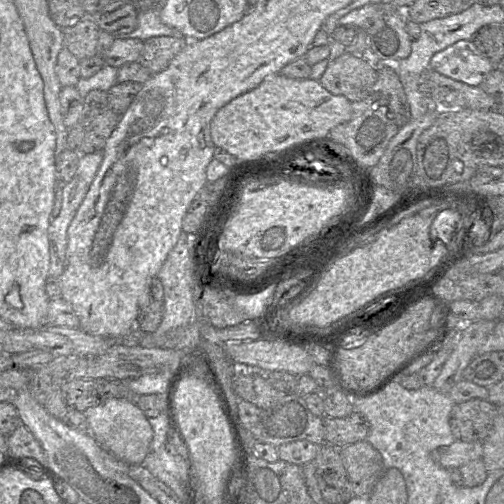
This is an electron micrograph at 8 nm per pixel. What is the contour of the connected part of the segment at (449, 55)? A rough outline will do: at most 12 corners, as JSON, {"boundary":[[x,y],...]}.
{"boundary":[[470,40],[434,54],[430,69],[479,86],[495,69]]}

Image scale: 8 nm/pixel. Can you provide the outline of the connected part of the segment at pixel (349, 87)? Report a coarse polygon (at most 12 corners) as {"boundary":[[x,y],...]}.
{"boundary":[[345,52],[319,82],[357,102],[372,94],[378,65]]}

